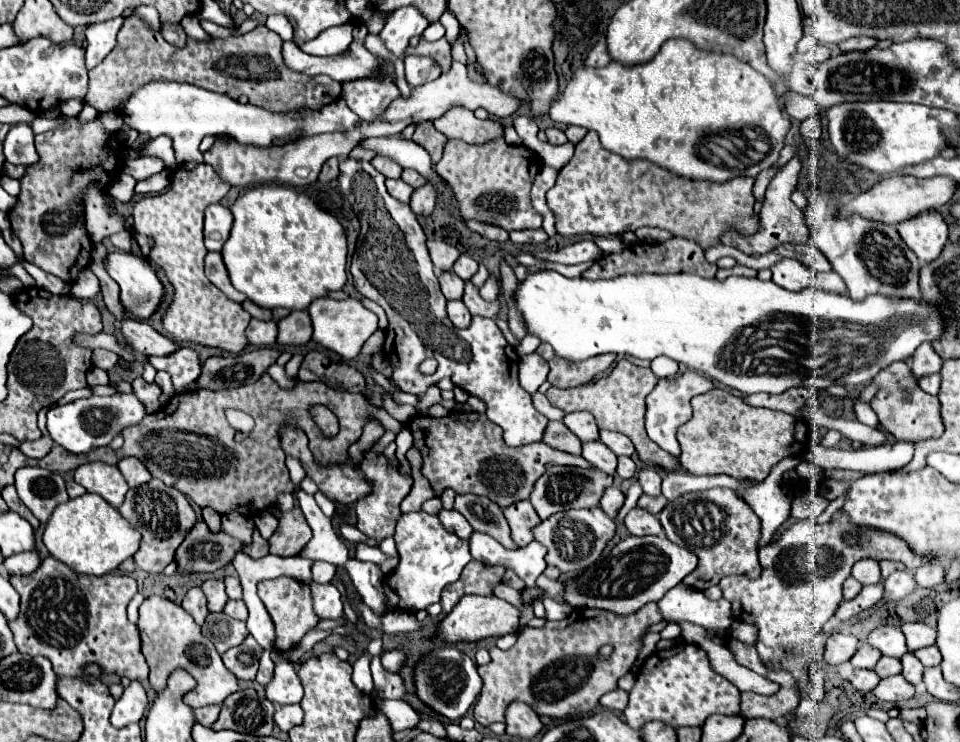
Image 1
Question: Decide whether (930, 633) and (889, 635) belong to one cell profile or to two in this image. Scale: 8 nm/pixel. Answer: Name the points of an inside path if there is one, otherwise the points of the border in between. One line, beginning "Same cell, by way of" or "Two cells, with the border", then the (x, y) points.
Two cells, with the border (901, 627), (906, 639), (906, 646), (908, 647), (909, 651)

